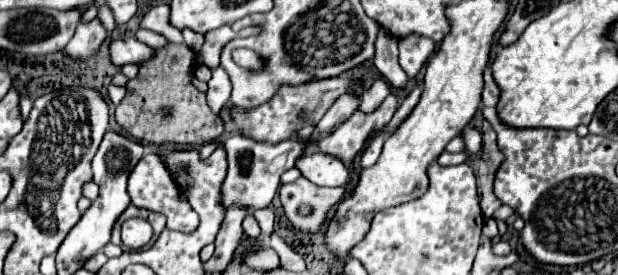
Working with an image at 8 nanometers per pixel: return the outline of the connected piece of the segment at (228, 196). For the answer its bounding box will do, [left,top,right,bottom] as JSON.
[221,135,305,209]

